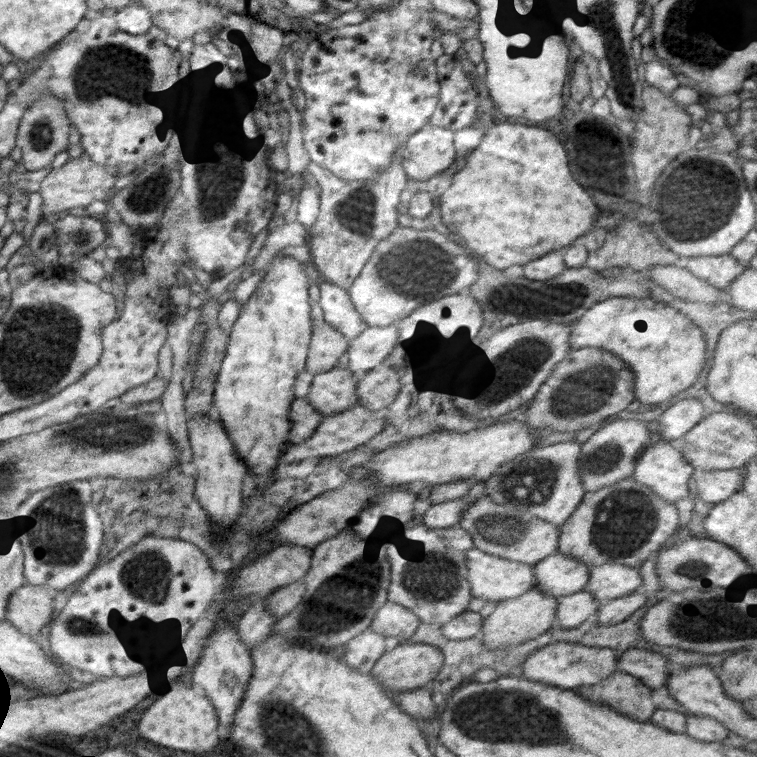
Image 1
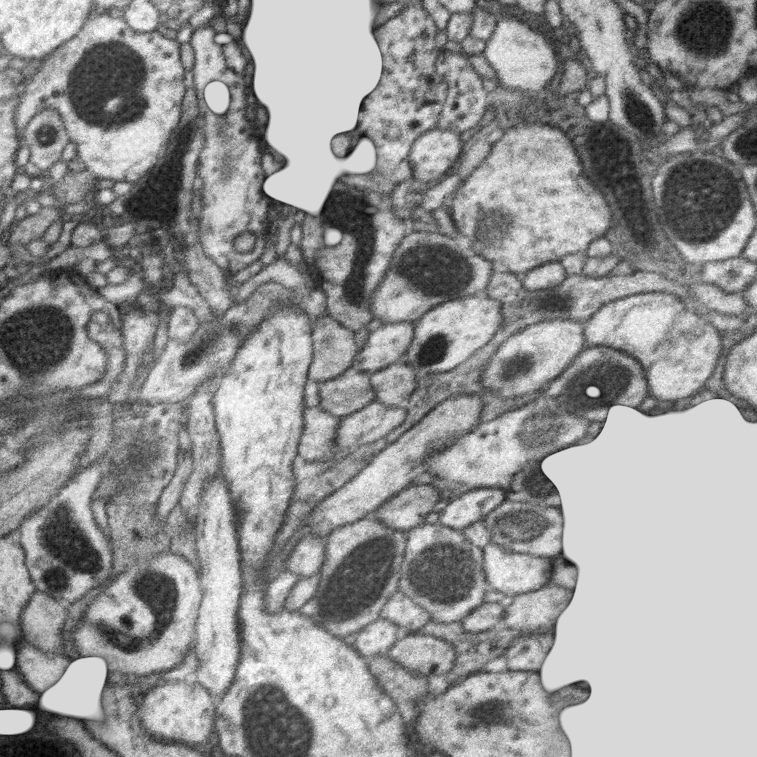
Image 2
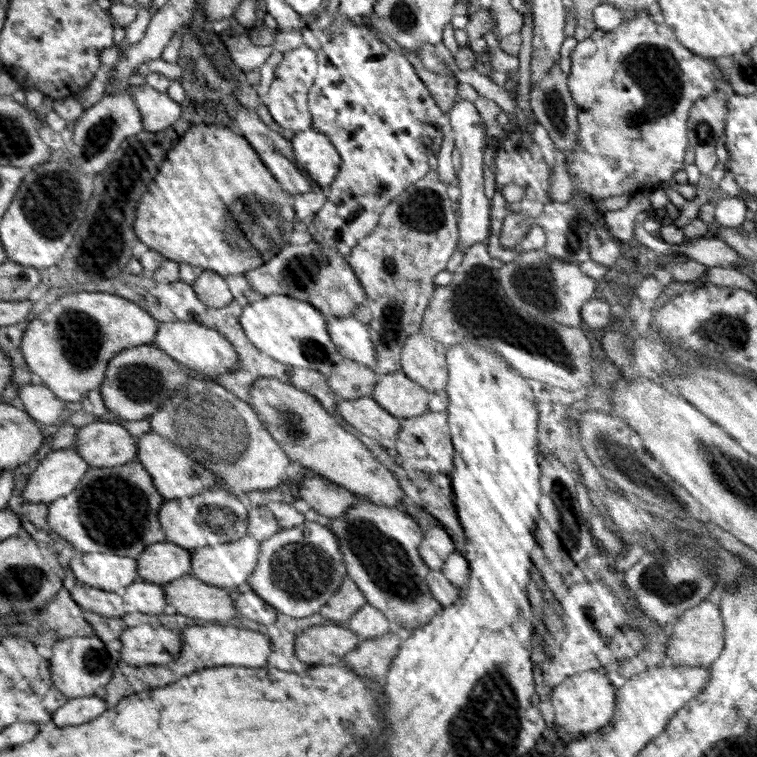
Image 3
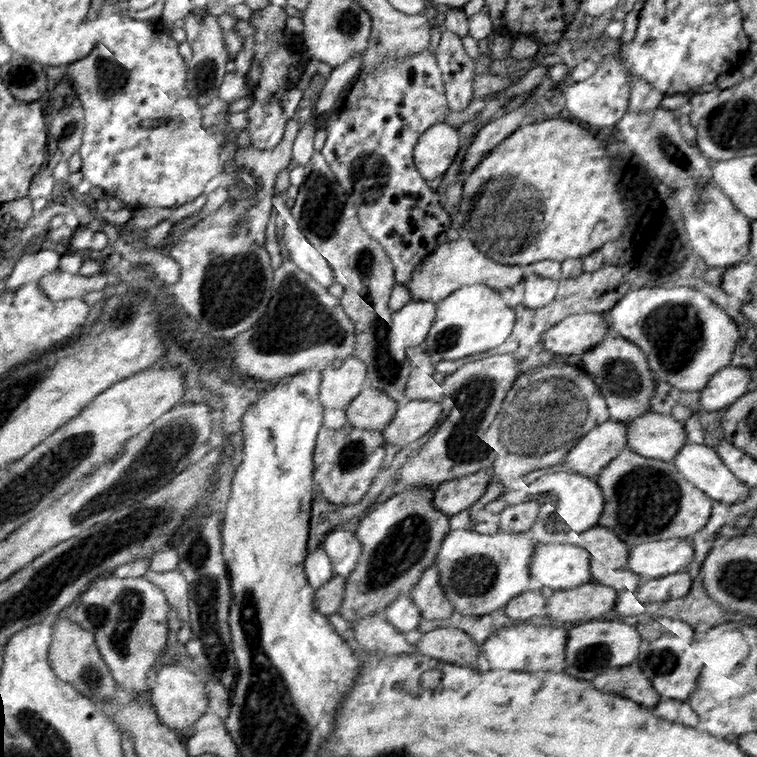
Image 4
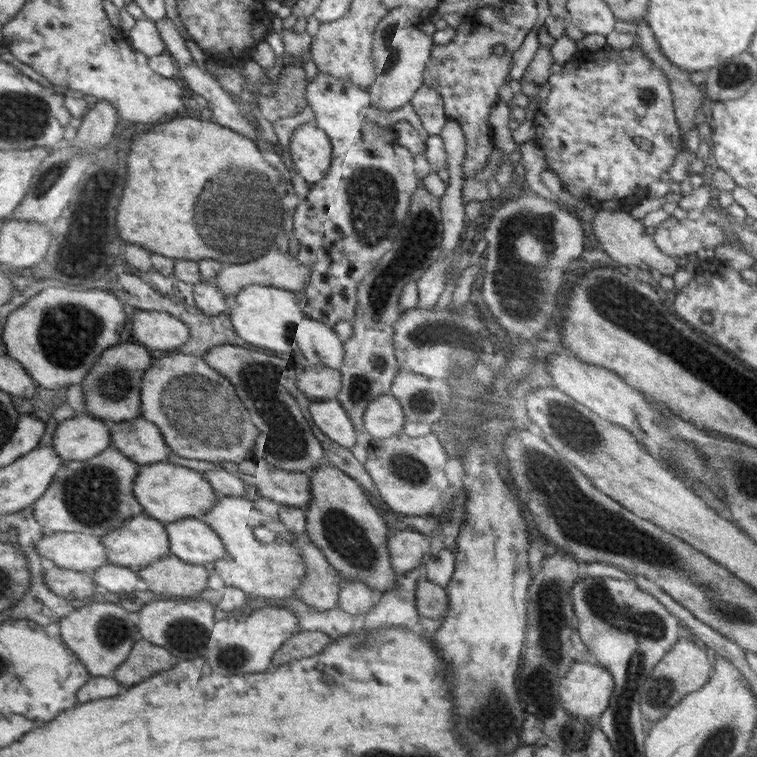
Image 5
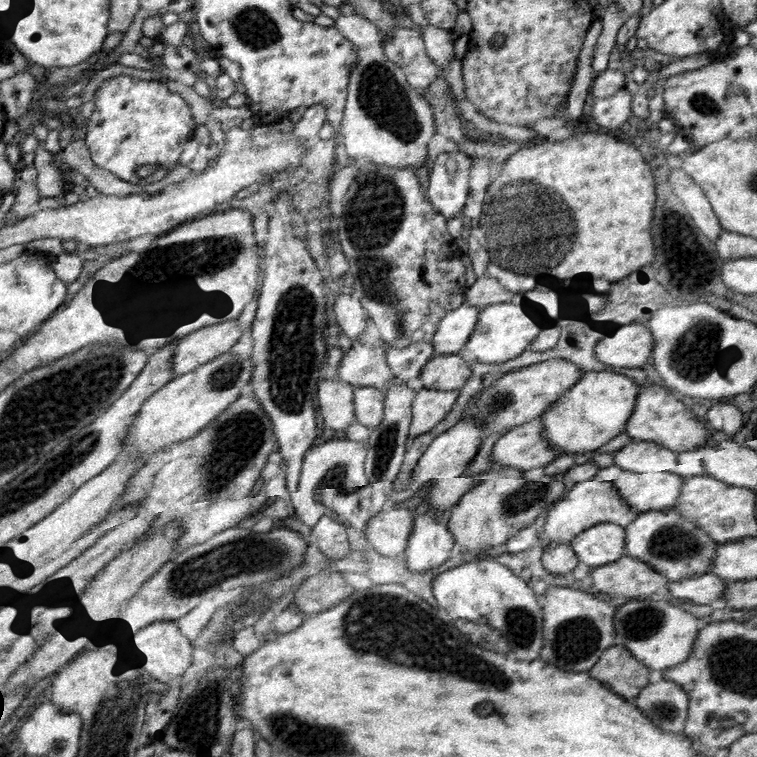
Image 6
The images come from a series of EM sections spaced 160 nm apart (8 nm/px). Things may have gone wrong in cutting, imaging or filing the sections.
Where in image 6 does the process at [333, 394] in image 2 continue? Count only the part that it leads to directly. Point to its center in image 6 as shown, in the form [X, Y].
[370, 402]

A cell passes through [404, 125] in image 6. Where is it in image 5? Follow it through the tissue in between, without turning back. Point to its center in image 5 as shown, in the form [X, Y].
[392, 67]

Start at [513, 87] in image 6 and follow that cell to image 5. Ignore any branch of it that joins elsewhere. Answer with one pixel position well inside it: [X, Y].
[219, 12]

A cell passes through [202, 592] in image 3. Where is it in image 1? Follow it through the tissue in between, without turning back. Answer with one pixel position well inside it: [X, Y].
[516, 621]

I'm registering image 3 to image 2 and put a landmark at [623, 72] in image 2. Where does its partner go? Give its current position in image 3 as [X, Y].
[133, 72]

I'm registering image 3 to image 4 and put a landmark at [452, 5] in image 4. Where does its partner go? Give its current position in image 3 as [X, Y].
[295, 14]

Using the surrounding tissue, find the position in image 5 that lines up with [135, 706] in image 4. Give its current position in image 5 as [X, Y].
[626, 709]

